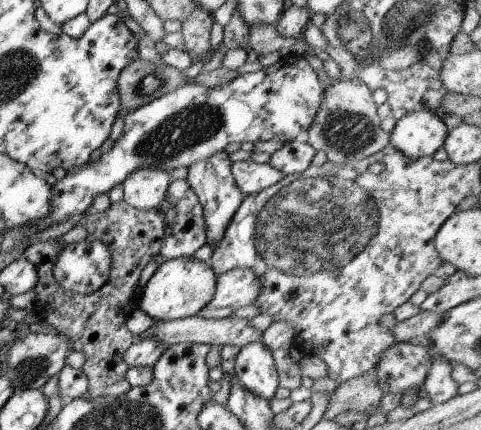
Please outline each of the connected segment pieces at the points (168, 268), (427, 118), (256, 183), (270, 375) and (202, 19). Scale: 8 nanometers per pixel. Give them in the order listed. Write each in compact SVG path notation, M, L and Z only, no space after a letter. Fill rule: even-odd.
M192 256L167 259L158 264L144 287L138 290L137 308L154 321L170 321L193 316L213 298L216 277L207 261L199 261Z
M420 110L399 118L388 134L388 143L407 158L432 156L444 141L448 129L439 112Z
M251 159L231 163L231 174L241 194L255 194L284 177L269 163L255 163Z
M259 341L240 347L235 356L235 378L239 384L257 398L271 400L278 386L278 374L271 350Z
M198 8L187 16L187 20L180 23L184 48L189 54L192 64L199 62L209 50L209 30L213 24L211 14Z

